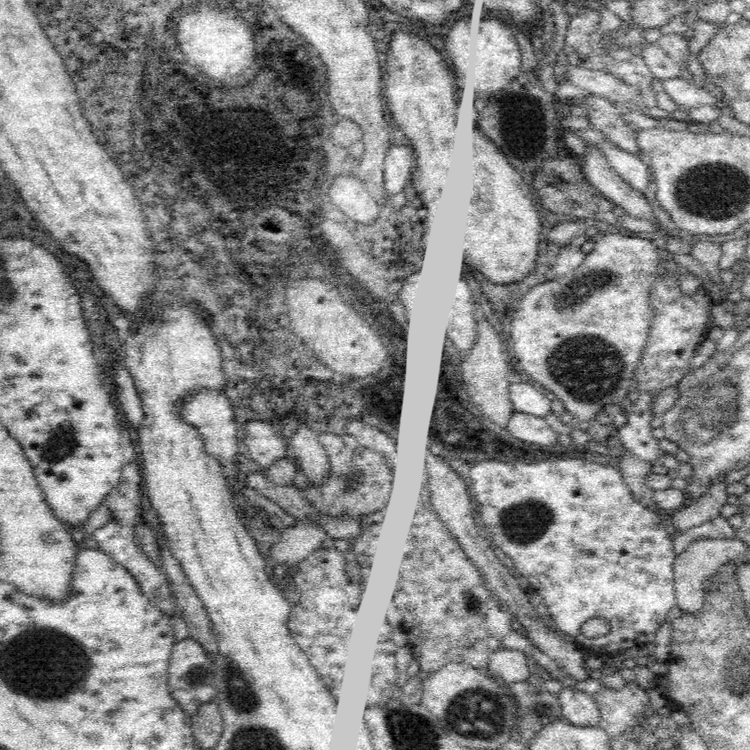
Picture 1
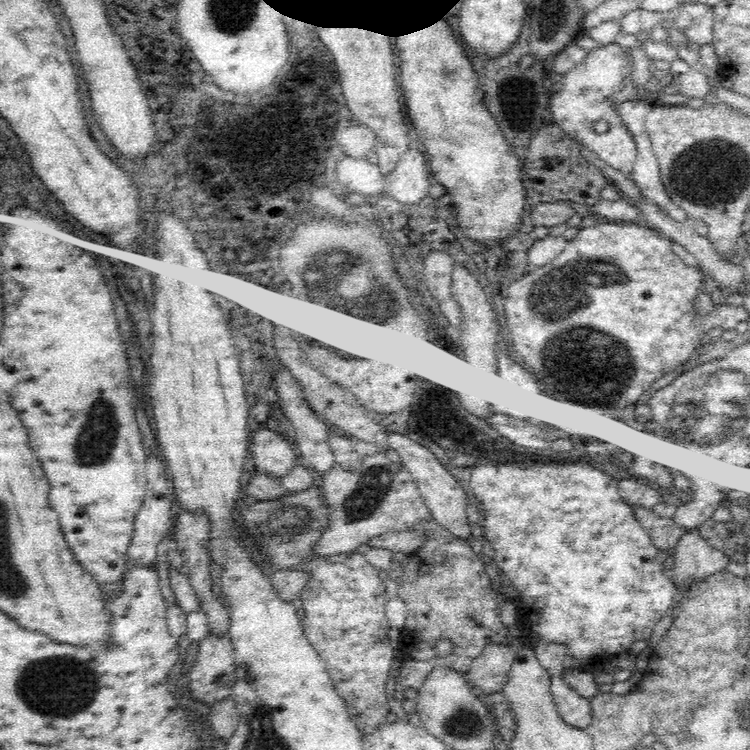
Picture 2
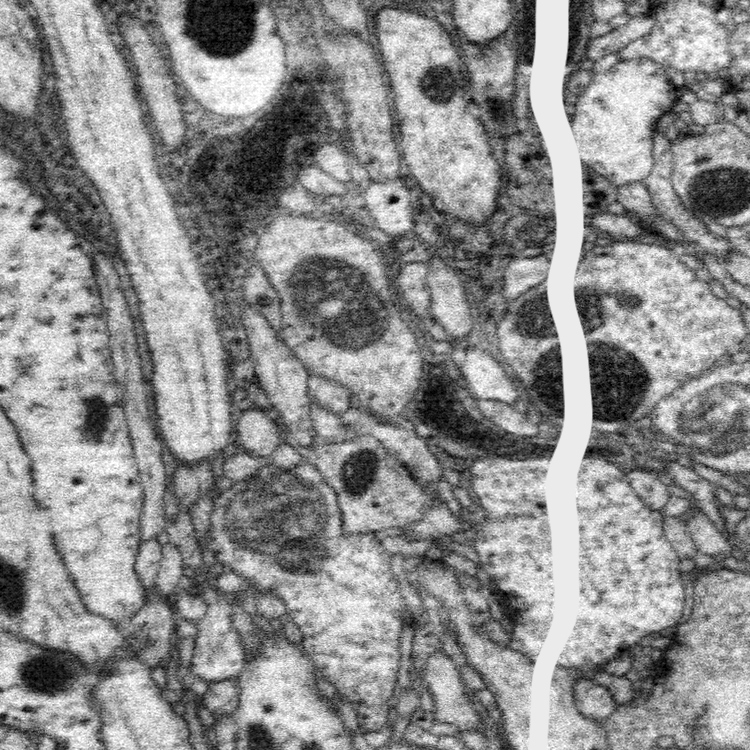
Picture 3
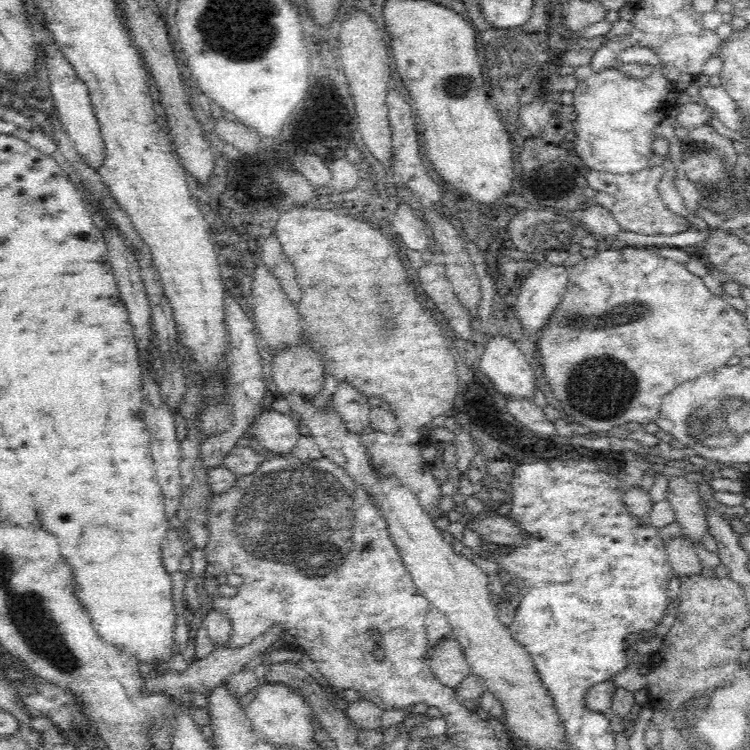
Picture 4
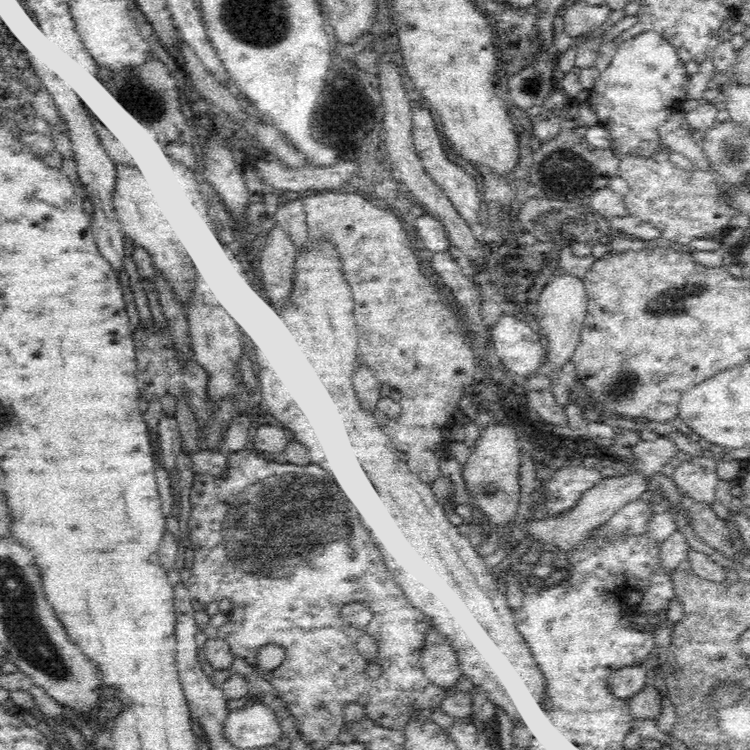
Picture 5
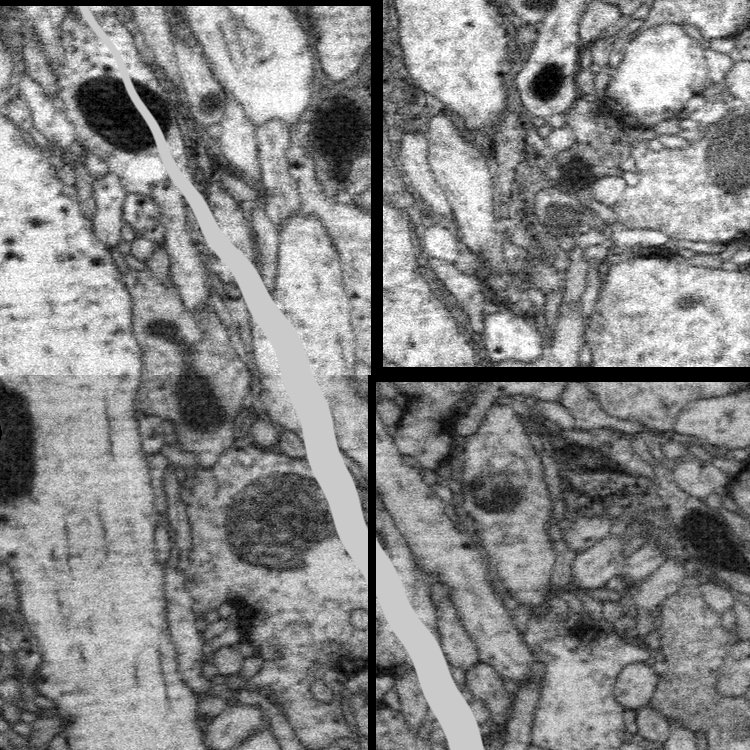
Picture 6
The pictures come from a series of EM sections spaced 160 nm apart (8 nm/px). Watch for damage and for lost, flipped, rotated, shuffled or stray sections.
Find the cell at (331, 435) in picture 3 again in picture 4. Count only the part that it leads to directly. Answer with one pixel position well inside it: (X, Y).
(355, 409)

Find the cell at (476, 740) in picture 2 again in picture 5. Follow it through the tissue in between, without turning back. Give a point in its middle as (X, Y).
(439, 662)

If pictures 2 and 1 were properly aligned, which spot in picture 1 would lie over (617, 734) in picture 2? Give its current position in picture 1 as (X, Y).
(636, 727)

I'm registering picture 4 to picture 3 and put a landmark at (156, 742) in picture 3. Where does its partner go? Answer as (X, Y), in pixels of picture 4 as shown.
(170, 742)

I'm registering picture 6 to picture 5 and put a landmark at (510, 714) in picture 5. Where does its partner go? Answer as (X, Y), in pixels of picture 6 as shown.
(530, 709)

